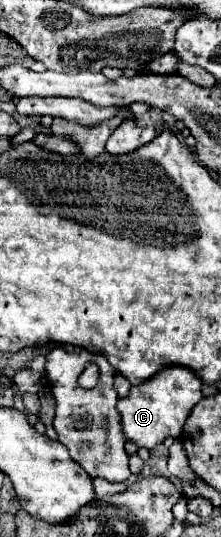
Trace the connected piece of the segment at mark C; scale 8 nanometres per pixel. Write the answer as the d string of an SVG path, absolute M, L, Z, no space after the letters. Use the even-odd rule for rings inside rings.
M182 365L162 367L154 377L130 389L128 397L118 401L118 411L122 415L122 429L128 441L134 441L138 447L154 449L168 435L178 437L182 433L184 421L194 409L194 405L202 399L202 379L196 377L192 369Z

